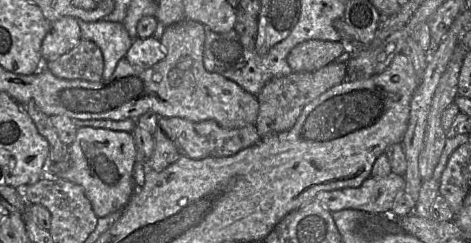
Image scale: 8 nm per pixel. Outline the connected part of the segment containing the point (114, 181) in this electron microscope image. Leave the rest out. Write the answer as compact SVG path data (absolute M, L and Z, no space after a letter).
M80 127L77 129L75 140L69 146L68 157L70 160L69 168L65 172L63 172L61 175L51 175L51 176L58 176L58 178L62 178L67 181L80 185L83 188L84 193L86 197L89 199L92 209L98 218L105 217L116 211L123 211L123 209L126 207L126 205L129 203L130 199L132 198L133 194L135 193L133 169L134 169L134 165L136 161L138 160L138 153L137 153L135 142L134 142L133 135L131 132L113 131L113 130L92 128L92 127Z

